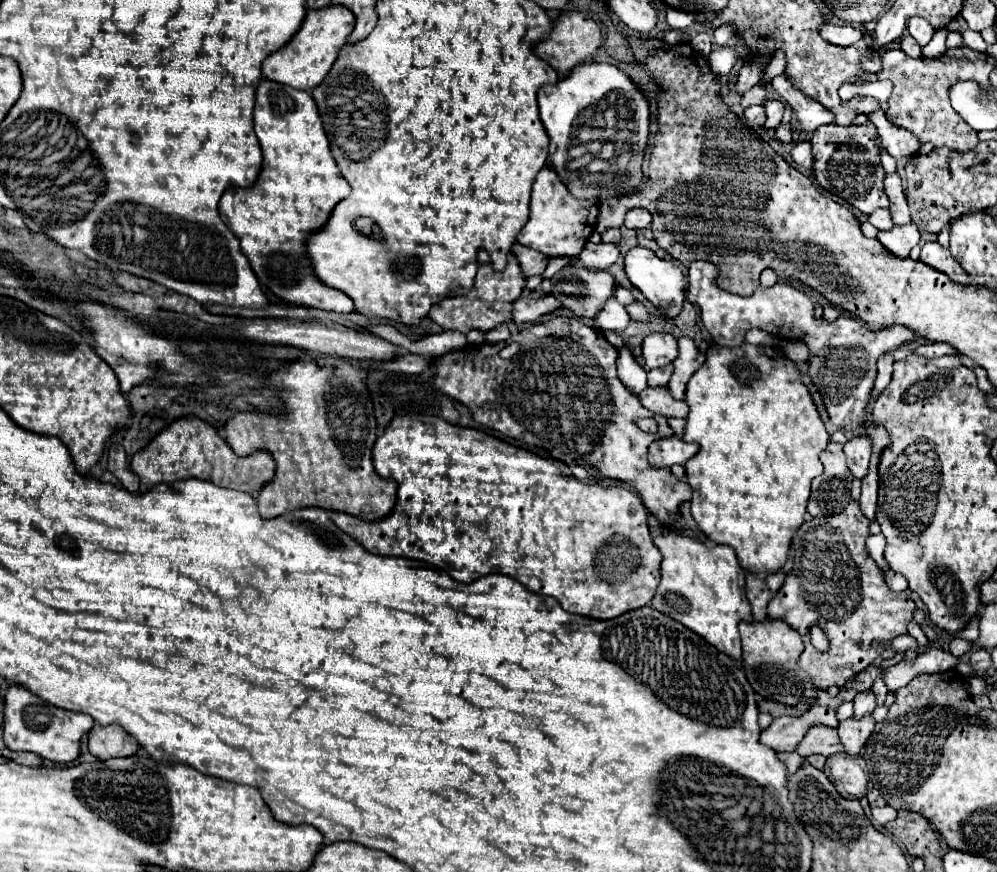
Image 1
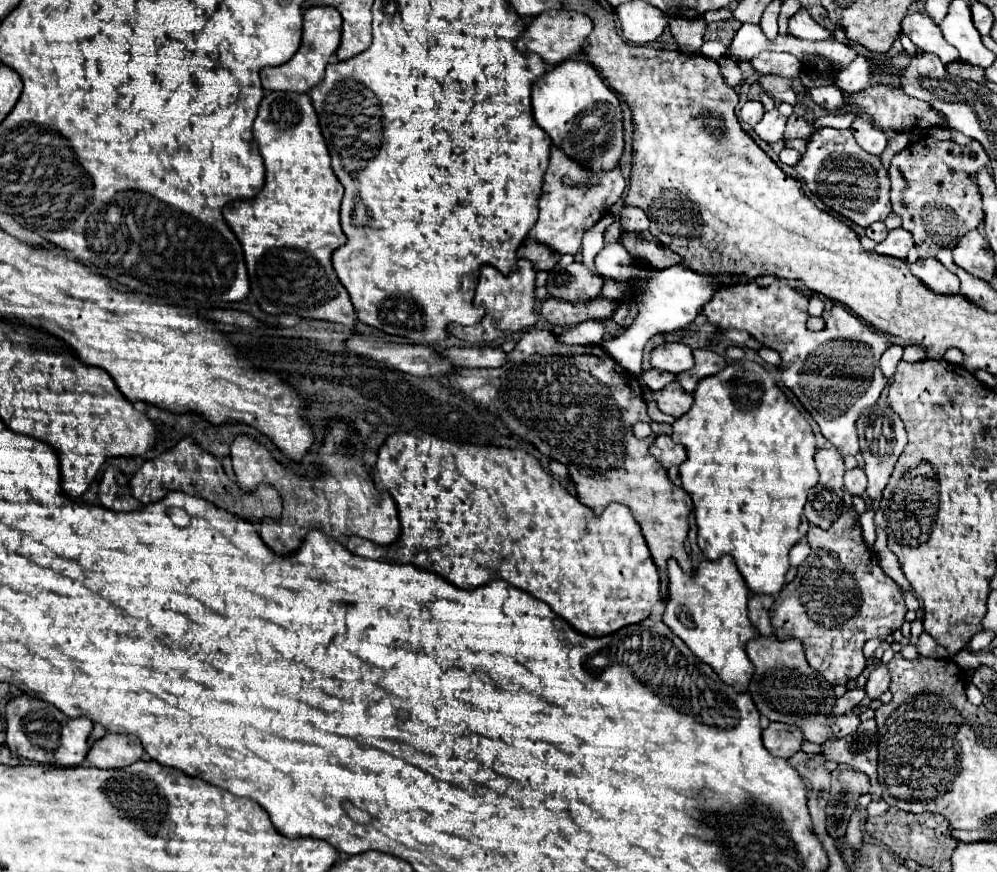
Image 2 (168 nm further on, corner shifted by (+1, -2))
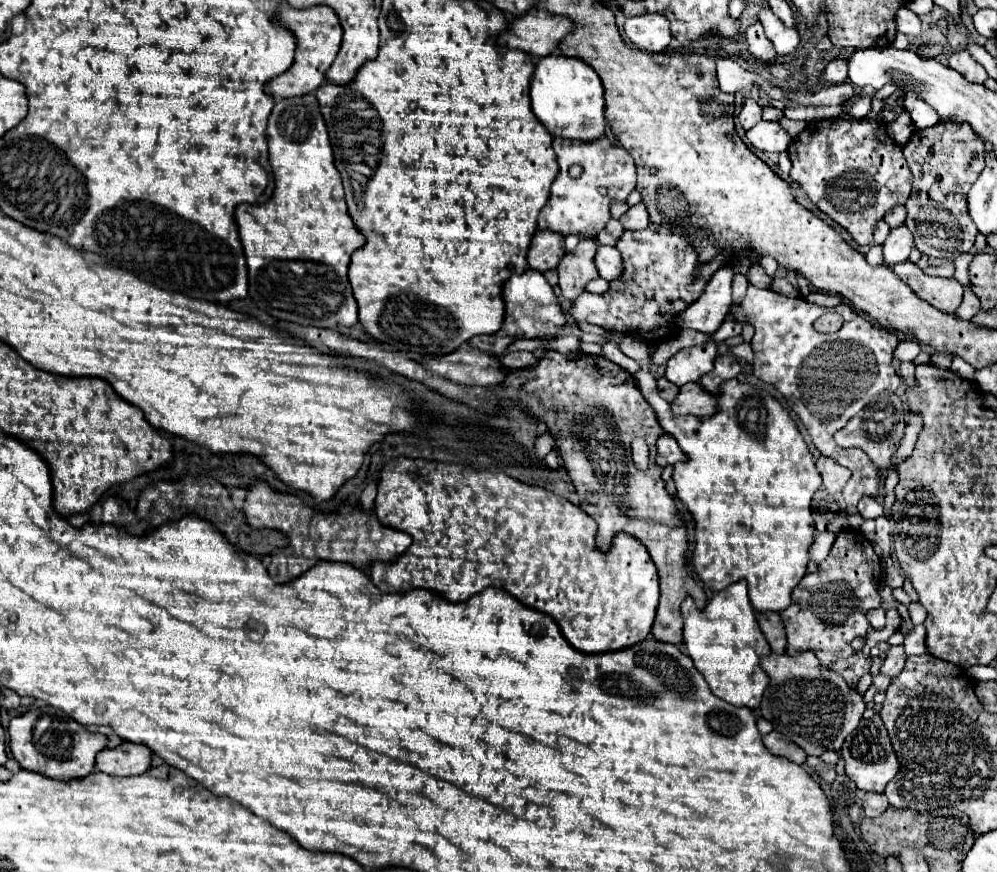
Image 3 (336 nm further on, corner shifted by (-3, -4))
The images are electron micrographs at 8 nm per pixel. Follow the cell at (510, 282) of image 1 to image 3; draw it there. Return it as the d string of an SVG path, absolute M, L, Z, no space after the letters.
M527 269L523 275L511 275L503 283L503 303L505 303L505 319L501 329L495 335L477 335L469 339L469 345L475 349L481 349L485 353L503 355L507 347L517 339L549 339L559 333L559 329L567 323L567 317L561 311L559 299L555 297L551 285L545 281L543 273L535 269Z

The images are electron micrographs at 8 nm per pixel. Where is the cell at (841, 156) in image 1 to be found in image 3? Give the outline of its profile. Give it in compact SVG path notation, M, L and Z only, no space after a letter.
M841 117L813 121L791 141L789 157L793 161L793 169L789 173L791 179L795 179L803 187L807 197L823 213L845 227L859 245L871 245L875 225L883 219L887 211L903 205L911 193L911 171L903 159L901 147L889 139L883 123L869 123L865 119L843 121Z

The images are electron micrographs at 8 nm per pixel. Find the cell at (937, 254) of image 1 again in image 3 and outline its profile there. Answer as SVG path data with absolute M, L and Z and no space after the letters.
M899 263L893 267L893 271L927 303L941 311L955 311L963 301L963 285L957 279L945 279L945 277L933 277L927 275L921 267L915 263Z

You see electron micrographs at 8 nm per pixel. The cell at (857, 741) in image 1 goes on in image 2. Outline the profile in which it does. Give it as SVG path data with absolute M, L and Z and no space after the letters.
M759 637L751 639L747 643L747 657L755 665L755 673L749 685L749 695L761 715L765 715L769 721L785 723L799 727L803 733L803 739L823 745L827 739L841 739L859 727L859 717L849 711L843 715L833 717L835 707L835 693L831 683L823 679L821 673L817 673L805 659L803 645L797 639L789 641L777 641L775 637Z

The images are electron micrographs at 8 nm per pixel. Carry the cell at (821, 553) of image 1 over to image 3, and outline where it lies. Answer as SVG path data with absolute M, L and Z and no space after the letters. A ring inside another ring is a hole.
M855 529L841 531L829 551L829 557L817 565L815 573L801 579L801 583L793 589L791 605L779 613L787 631L787 653L813 651L823 667L839 673L849 687L855 687L857 681L869 673L869 649L897 633L903 621L897 609L887 609L887 623L881 631L875 631L865 619L865 611L881 607L881 579L881 557L873 551L871 543ZM857 637L865 641L863 649L859 651L855 651L851 645L851 641Z

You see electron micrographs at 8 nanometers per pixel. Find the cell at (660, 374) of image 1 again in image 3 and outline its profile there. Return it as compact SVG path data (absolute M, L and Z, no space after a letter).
M665 377L657 379L657 385L659 385L659 393L661 393L661 397L663 397L665 401L671 403L671 399L675 399L675 395L677 395L679 389L677 389L669 379L665 379Z

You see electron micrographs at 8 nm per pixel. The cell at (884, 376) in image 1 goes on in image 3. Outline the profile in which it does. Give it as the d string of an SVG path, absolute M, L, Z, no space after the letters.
M901 341L897 347L895 347L895 361L913 361L917 355L921 353L921 347L917 341Z

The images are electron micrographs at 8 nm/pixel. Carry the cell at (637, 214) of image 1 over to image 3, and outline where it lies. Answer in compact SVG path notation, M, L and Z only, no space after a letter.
M637 203L633 207L627 209L627 213L621 215L621 225L625 229L631 229L631 231L641 231L641 229L647 229L649 227L649 213L645 209L643 203Z

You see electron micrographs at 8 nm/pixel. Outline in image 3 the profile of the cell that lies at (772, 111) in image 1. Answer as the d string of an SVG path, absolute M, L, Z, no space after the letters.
M759 121L753 129L747 131L747 139L753 147L761 149L761 151L787 151L791 137L787 135L787 131L781 127L779 121Z

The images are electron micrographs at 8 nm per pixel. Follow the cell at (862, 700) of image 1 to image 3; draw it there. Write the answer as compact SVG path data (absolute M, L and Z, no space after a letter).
M895 645L895 647L891 647L891 649L887 651L885 661L883 661L881 675L889 677L889 679L895 679L895 677L901 673L901 669L903 669L905 659L907 659L907 655L905 655L905 651L903 651L903 645Z

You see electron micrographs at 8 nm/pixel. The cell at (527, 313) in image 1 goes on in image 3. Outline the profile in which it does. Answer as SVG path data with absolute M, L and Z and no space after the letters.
M643 229L643 231L625 231L617 243L621 251L625 271L619 279L609 285L607 293L589 293L573 301L569 315L581 323L593 323L607 331L619 331L627 335L637 335L647 341L673 337L677 333L677 313L689 303L695 301L705 281L723 267L723 259L715 263L699 265L695 249L681 237L667 229Z

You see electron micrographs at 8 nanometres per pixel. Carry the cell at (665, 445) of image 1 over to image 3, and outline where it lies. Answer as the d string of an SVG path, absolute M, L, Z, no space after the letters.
M663 435L657 443L657 463L661 467L667 467L679 461L687 461L687 455L683 455L683 451L677 447L677 441L673 435Z

